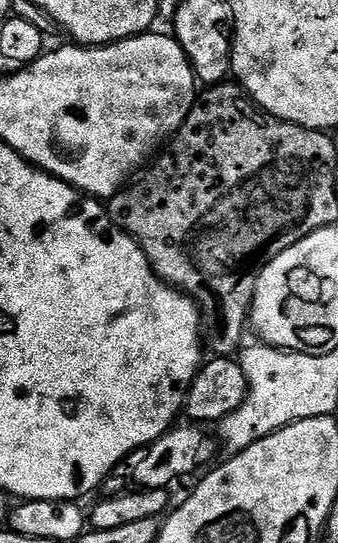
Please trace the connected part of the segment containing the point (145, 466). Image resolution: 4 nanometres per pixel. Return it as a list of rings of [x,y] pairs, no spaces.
[[[175,426],[169,432],[165,432],[160,438],[153,440],[145,448],[138,448],[134,452],[129,452],[124,459],[119,462],[114,469],[107,474],[103,480],[101,491],[106,496],[121,496],[123,492],[133,492],[147,488],[156,490],[157,488],[169,489],[173,480],[178,480],[181,476],[190,476],[201,464],[209,465],[210,451],[214,444],[201,432],[201,427],[181,428]]]

